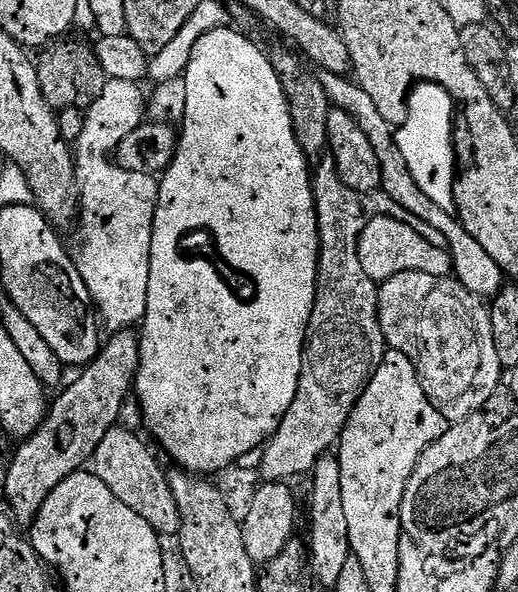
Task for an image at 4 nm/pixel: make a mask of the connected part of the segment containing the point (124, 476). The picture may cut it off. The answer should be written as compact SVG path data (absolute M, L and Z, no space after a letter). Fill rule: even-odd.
M116 427L101 439L93 458L93 472L125 503L153 527L160 538L174 538L181 527L181 511L177 511L177 499L173 499L173 491L167 482L168 470L159 466L157 458L151 454L151 449L131 429Z

